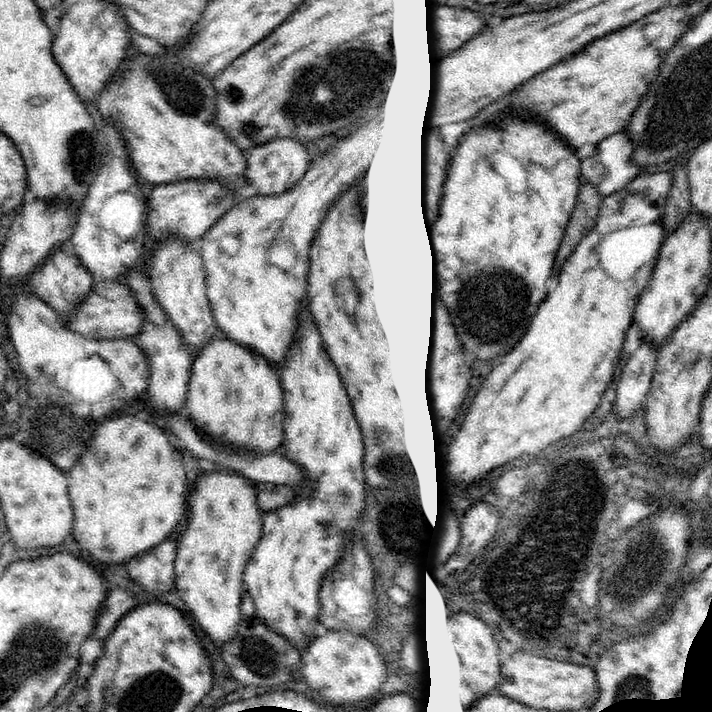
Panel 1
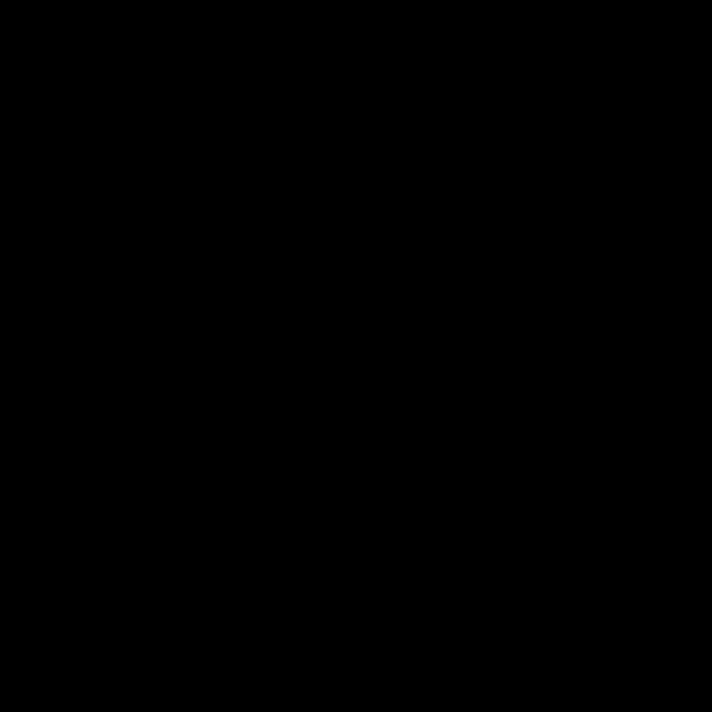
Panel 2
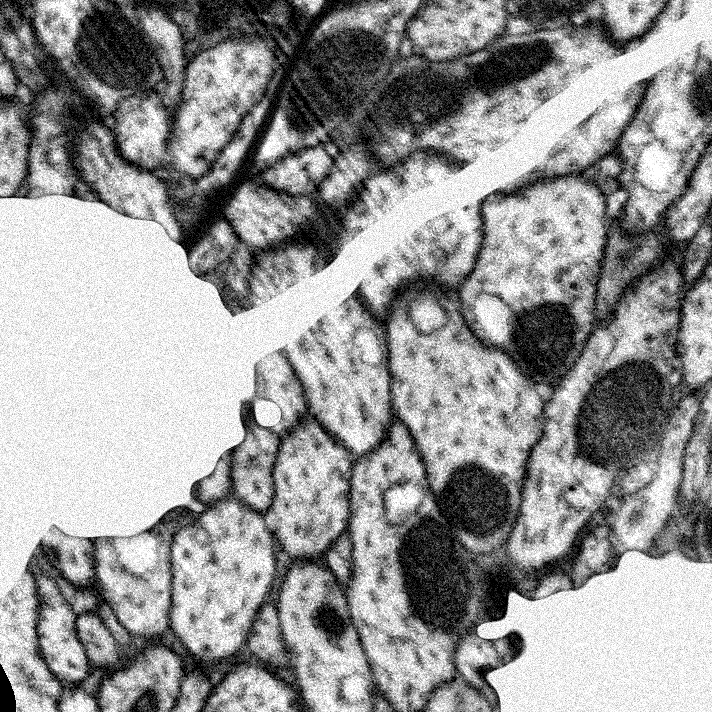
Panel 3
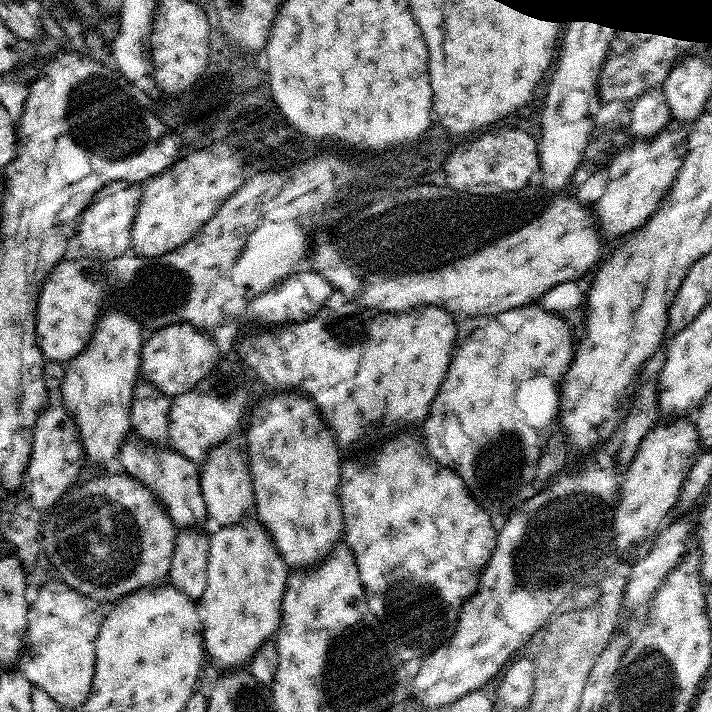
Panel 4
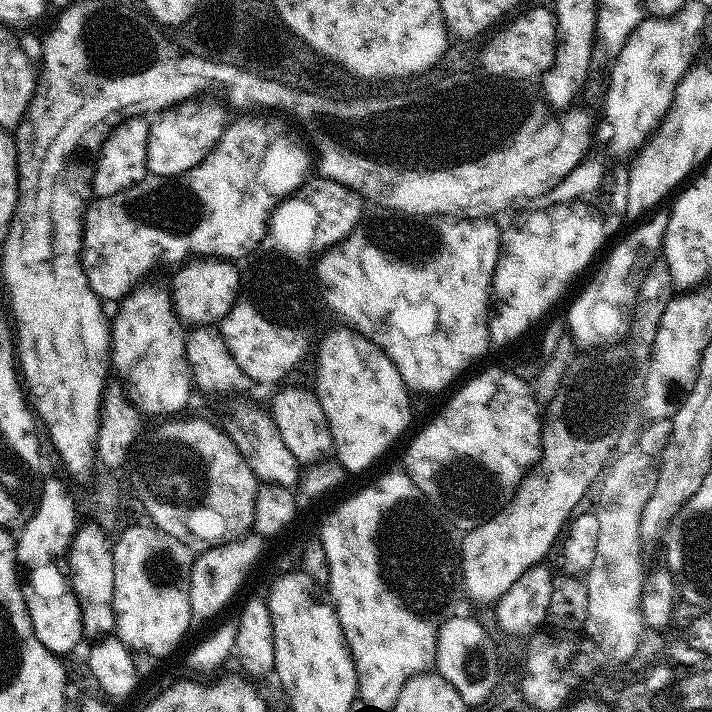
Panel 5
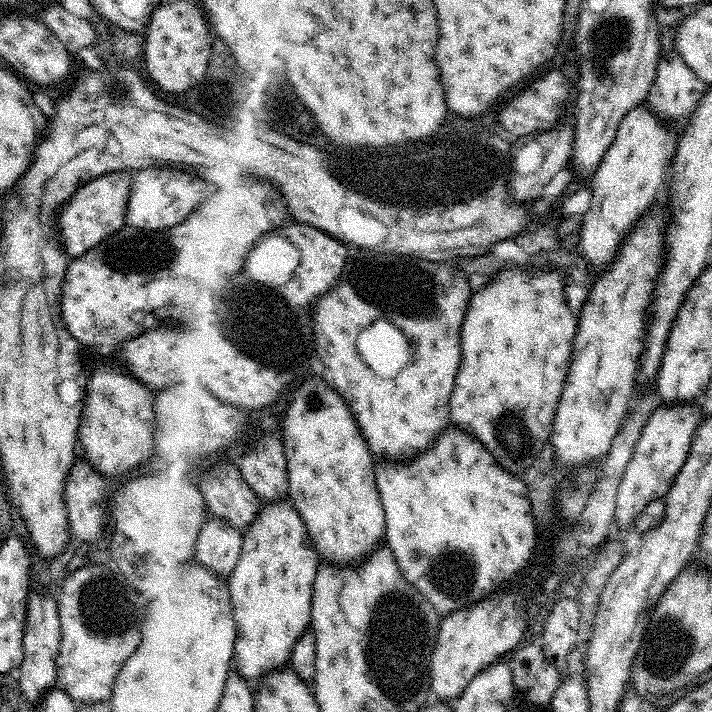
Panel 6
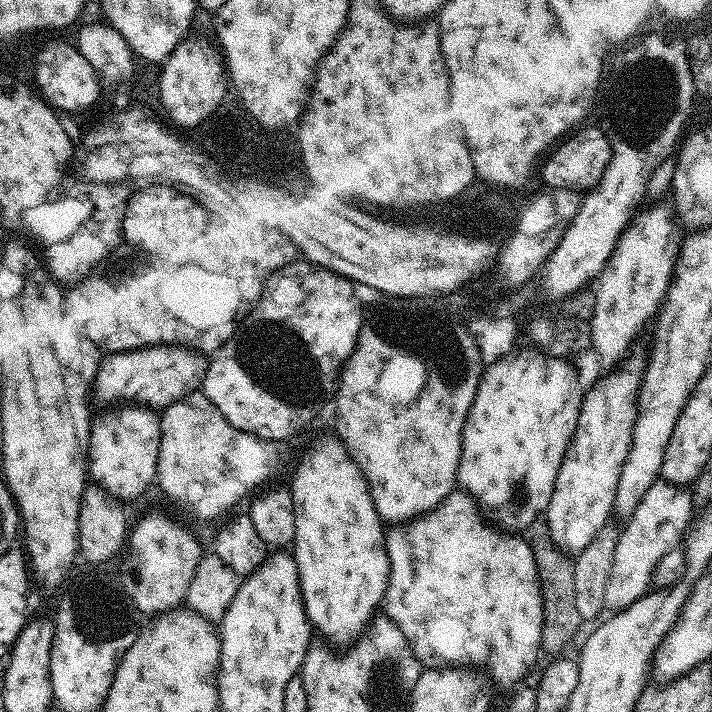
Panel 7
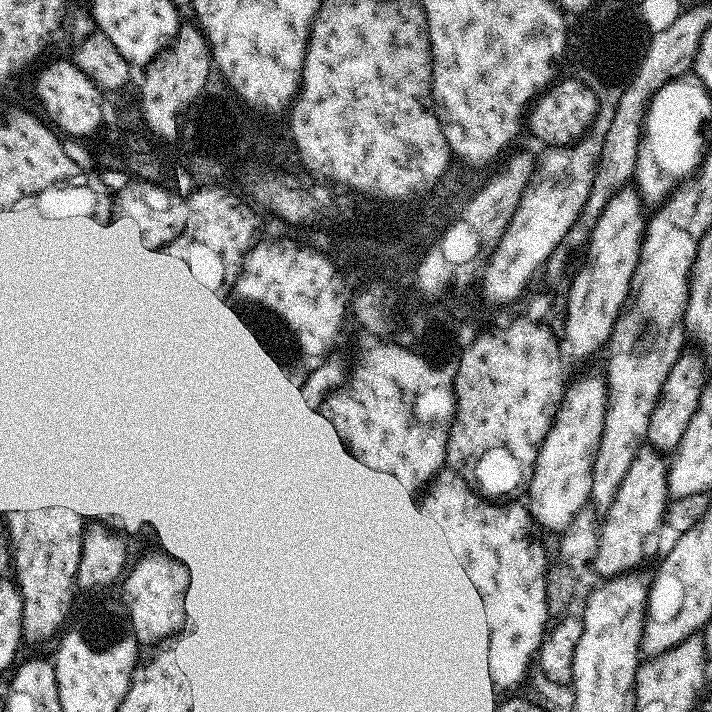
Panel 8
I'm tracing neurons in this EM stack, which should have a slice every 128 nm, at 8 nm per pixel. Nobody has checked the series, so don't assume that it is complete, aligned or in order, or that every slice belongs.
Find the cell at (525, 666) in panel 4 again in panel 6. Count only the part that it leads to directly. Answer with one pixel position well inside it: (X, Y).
(562, 631)

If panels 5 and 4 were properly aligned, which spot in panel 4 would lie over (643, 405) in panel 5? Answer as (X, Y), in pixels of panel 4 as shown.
(597, 561)

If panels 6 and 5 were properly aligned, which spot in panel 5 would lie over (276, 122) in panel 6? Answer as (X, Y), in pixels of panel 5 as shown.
(279, 85)

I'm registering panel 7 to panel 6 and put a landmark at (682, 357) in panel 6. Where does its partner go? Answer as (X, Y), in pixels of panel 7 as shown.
(693, 414)

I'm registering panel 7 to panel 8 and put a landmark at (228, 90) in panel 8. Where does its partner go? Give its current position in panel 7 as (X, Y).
(239, 132)

